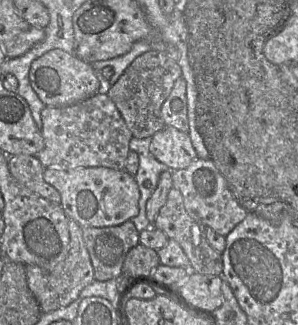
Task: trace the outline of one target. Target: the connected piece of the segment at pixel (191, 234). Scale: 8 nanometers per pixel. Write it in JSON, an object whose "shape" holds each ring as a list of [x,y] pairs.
{"shape":[[[175,187],[171,188],[166,203],[160,209],[155,222],[155,227],[169,239],[176,241],[190,261],[190,271],[211,276],[222,276],[223,259],[222,253],[214,250],[206,239],[205,226],[192,219],[185,210],[182,194]]]}

